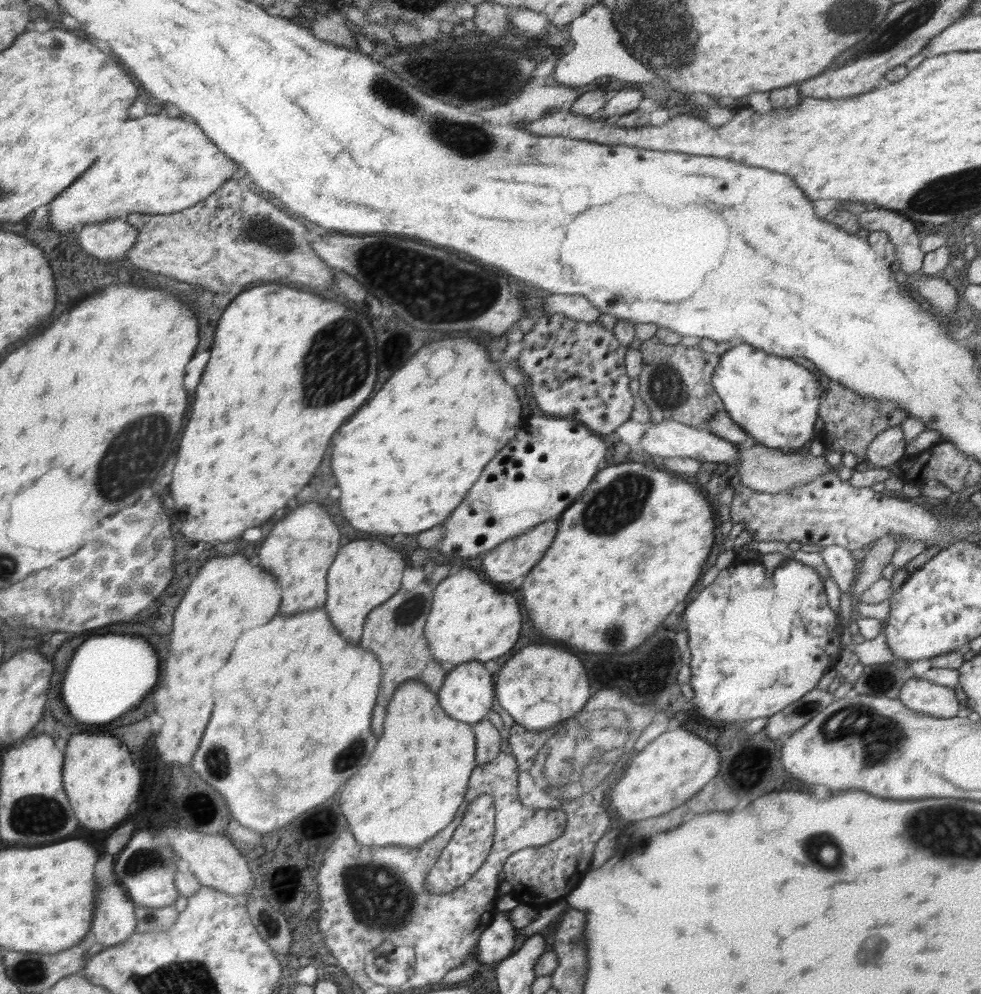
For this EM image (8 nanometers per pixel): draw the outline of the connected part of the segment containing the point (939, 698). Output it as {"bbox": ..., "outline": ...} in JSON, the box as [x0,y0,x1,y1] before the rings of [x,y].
{"bbox":[895,674,962,718],"outline":[[[910,674],[906,684],[896,688],[895,698],[913,711],[938,718],[954,718],[962,705],[956,699],[953,687],[938,685]]]}

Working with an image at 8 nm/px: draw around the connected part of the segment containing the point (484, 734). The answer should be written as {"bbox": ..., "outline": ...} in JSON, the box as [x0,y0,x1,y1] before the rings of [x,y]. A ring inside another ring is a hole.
{"bbox":[471,719,504,766],"outline":[[[482,719],[471,725],[475,734],[475,761],[477,766],[494,760],[500,753],[504,740],[498,729],[489,721]]]}

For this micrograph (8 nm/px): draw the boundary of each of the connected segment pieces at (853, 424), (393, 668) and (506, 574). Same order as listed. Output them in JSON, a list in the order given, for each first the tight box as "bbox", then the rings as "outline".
[{"bbox":[791,357,908,456],"outline":[[[793,357],[791,360],[804,366],[804,369],[810,370],[819,378],[821,384],[819,416],[824,422],[824,429],[818,437],[823,443],[825,453],[852,452],[857,456],[866,455],[871,442],[878,435],[892,427],[900,426],[908,418],[906,410],[889,400],[860,396],[849,388],[844,388],[841,384],[830,380],[818,370],[814,362],[808,361],[806,358]]]},{"bbox":[358,578,449,736],"outline":[[[436,578],[434,581],[424,579],[412,590],[400,588],[386,602],[367,614],[358,644],[362,650],[369,650],[377,656],[382,669],[380,698],[376,702],[372,716],[372,730],[376,736],[380,736],[388,700],[391,700],[398,685],[406,681],[420,681],[433,693],[437,693],[449,671],[434,660],[432,649],[424,636],[424,627],[433,601],[435,581]]]},{"bbox":[482,517,559,582],"outline":[[[559,517],[541,522],[538,526],[514,538],[501,542],[482,557],[484,572],[494,582],[512,582],[530,572],[544,556],[557,533]]]}]

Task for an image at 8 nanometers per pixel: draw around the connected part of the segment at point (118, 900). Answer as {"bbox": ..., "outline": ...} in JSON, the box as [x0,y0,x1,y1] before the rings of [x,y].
{"bbox":[90,879,136,948],"outline":[[[108,879],[99,880],[98,908],[95,922],[90,930],[92,942],[104,945],[104,948],[124,942],[136,930],[136,904],[129,898],[121,885],[115,885]]]}

